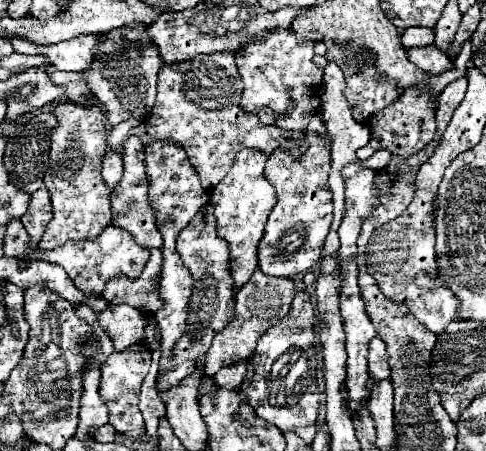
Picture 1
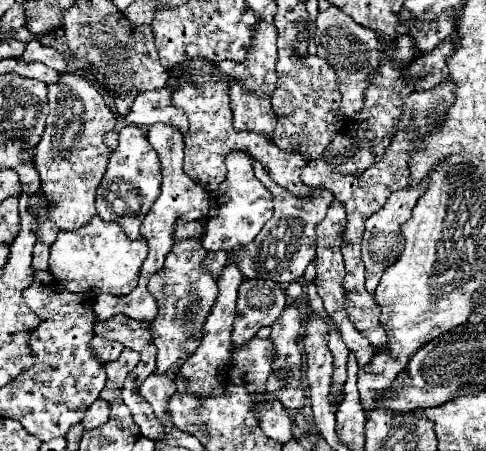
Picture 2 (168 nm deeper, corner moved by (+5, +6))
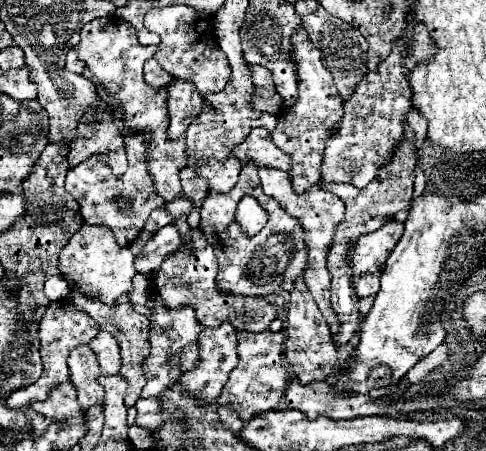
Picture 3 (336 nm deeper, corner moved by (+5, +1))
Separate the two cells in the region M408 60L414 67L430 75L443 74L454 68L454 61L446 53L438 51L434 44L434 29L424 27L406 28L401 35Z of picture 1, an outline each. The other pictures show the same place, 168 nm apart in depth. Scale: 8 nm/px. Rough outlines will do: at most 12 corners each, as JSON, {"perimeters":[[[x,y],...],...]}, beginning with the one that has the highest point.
{"perimeters":[[[406,28],[401,35],[404,47],[434,44],[434,29]],[[435,44],[404,47],[414,67],[430,75],[443,74],[455,62]]]}

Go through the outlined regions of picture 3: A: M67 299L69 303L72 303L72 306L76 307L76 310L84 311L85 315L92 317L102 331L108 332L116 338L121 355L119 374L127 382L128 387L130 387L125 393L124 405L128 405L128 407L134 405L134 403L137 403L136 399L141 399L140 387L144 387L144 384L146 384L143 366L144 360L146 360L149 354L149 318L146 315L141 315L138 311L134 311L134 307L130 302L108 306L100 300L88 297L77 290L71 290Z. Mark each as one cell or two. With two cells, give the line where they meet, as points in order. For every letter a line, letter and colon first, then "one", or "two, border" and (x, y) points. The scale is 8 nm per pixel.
A: one

